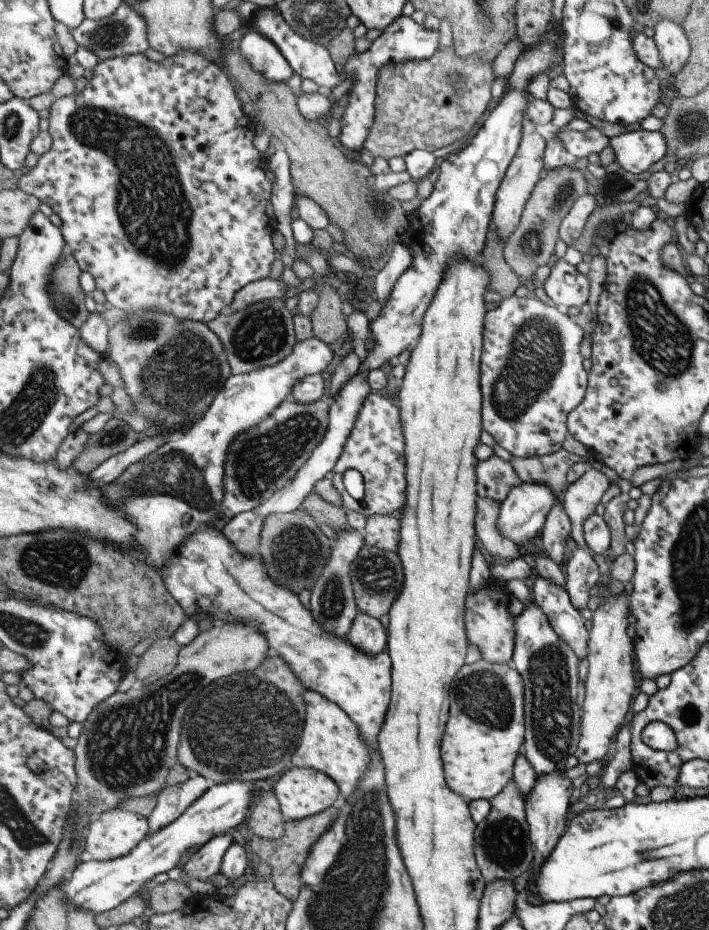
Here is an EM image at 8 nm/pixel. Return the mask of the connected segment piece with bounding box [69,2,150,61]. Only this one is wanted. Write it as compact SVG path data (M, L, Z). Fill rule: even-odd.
M123 3L113 16L103 21L86 18L78 27L69 30L78 46L95 51L101 61L114 59L123 55L134 55L147 52L150 47L148 24L144 16L130 4Z

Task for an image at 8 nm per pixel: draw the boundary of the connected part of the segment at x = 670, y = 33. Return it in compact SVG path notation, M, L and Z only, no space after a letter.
M663 19L653 28L653 41L661 56L661 67L675 76L686 63L690 46L682 25Z

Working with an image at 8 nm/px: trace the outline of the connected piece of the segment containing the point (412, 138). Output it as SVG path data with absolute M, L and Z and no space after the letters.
M450 46L439 49L425 60L390 62L385 65L379 73L374 128L364 144L367 152L373 157L382 156L385 160L393 156L404 158L416 148L435 152L461 140L463 136L471 138L471 130L477 126L493 100L493 82L496 78L493 64L484 61L479 55L463 58L454 46Z

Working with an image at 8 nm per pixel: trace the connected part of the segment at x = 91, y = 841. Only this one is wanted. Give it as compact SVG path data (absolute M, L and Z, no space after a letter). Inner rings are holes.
M113 809L103 813L87 829L85 840L86 856L98 861L110 861L128 855L150 834L147 815Z

